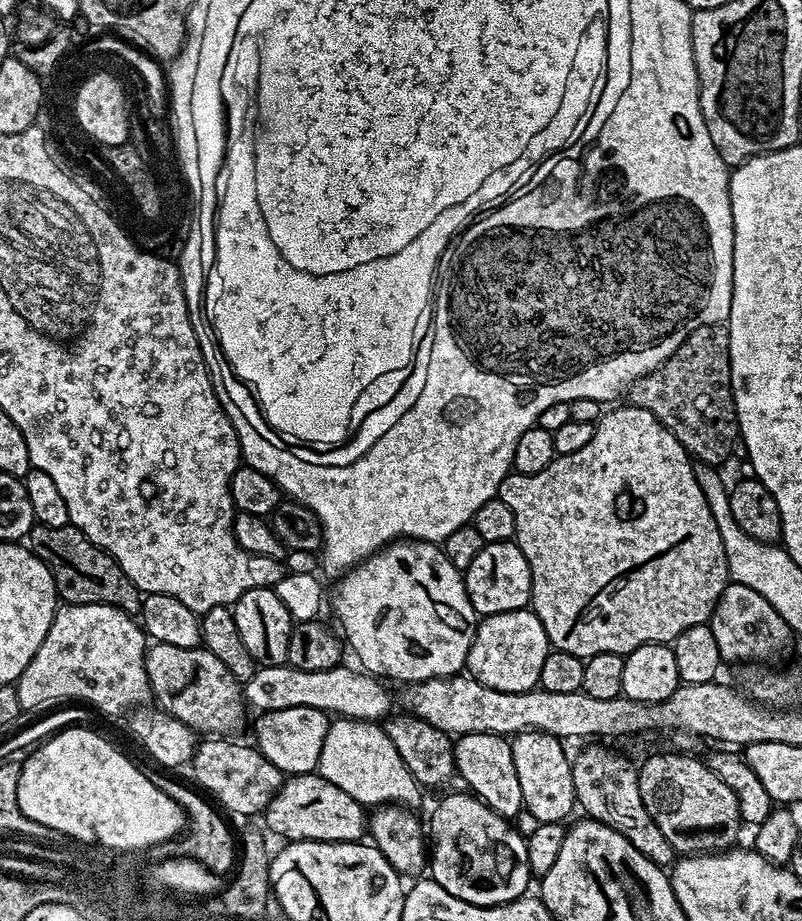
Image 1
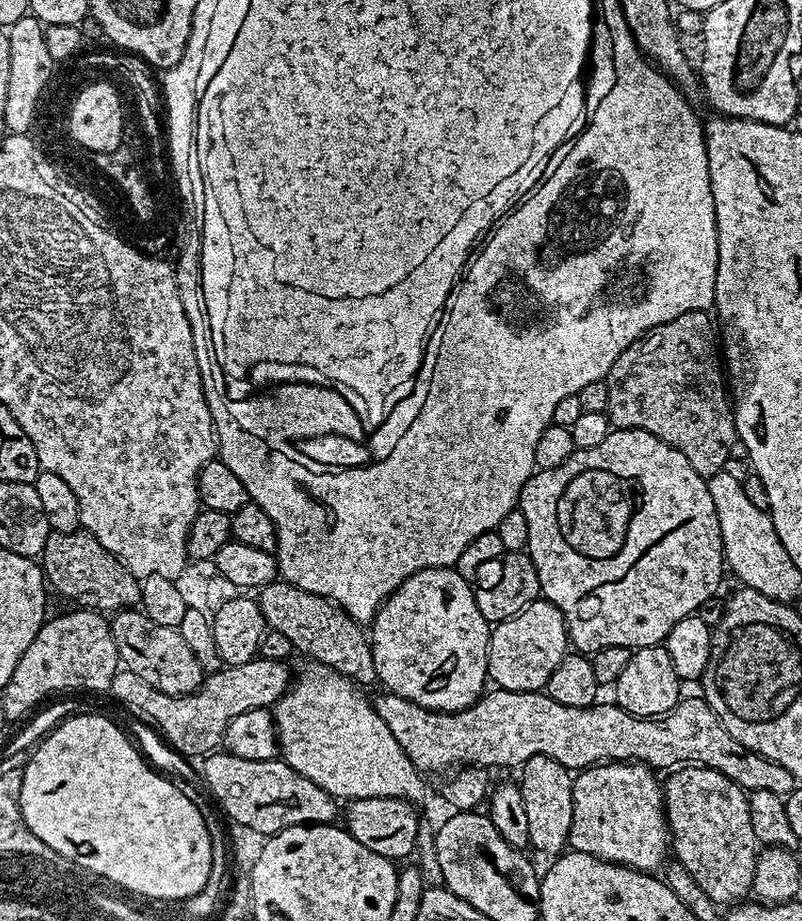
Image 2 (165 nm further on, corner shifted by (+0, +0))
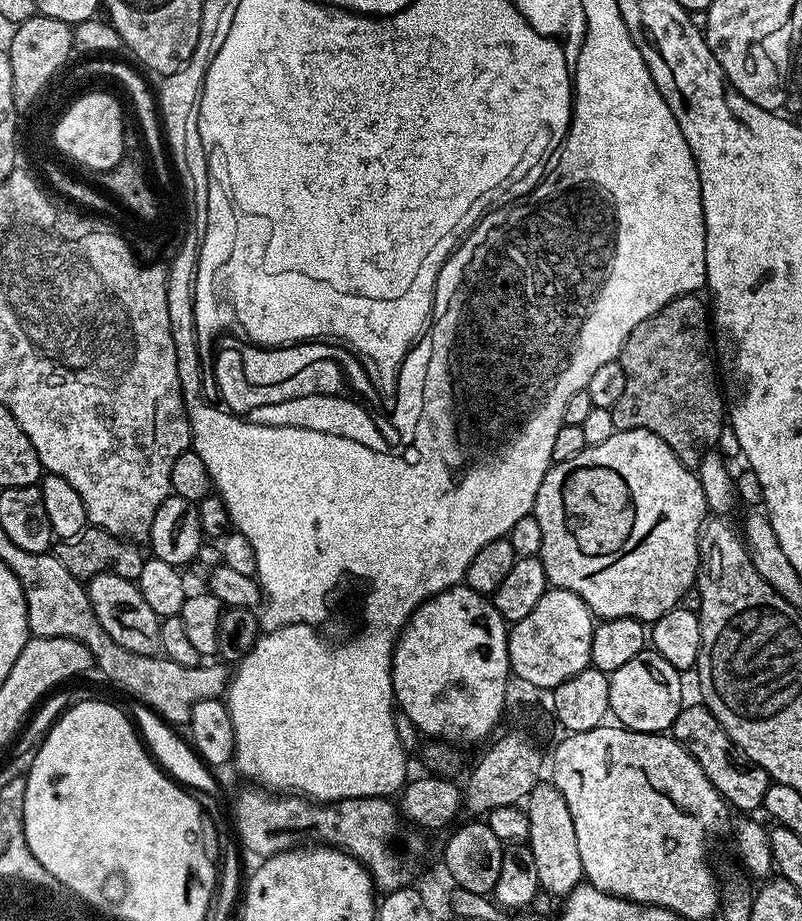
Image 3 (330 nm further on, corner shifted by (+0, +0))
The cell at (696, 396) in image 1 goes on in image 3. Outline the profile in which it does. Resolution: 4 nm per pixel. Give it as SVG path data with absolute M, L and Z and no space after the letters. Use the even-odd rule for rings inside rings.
M699 295L679 296L678 299L672 300L664 309L642 322L628 336L628 341L624 343L624 351L620 353L618 361L625 371L625 386L623 387L622 396L618 398L612 410L614 418L614 426L617 432L625 432L626 430L650 430L650 434L658 434L658 438L662 438L662 442L666 442L666 446L670 446L670 450L674 450L674 454L687 468L693 470L699 469L702 458L707 452L713 451L717 447L716 443L720 440L720 435L726 432L726 397L722 391L721 381L718 379L718 364L714 359L714 336L710 331L710 308L707 303L700 301Z

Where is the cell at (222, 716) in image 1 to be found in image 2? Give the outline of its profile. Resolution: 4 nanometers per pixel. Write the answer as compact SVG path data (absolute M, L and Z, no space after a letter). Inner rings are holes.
M121 609L110 620L111 634L118 646L121 665L154 689L171 696L196 692L204 673L179 629L160 626L139 609Z

